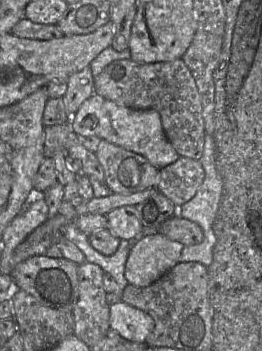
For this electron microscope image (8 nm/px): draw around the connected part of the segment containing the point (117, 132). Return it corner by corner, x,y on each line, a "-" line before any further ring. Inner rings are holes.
94,93
83,102
69,122
78,136
97,136
101,140
140,154
159,170
180,157
164,133
159,113
153,109
126,108

